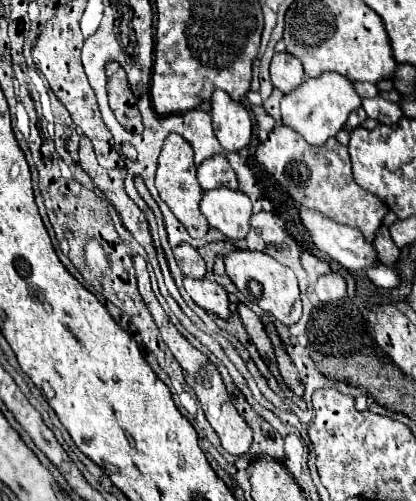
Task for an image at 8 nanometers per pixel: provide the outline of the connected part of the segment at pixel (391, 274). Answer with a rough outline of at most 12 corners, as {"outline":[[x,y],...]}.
{"outline":[[376,266],[366,276],[380,288],[398,286],[394,268]]}

